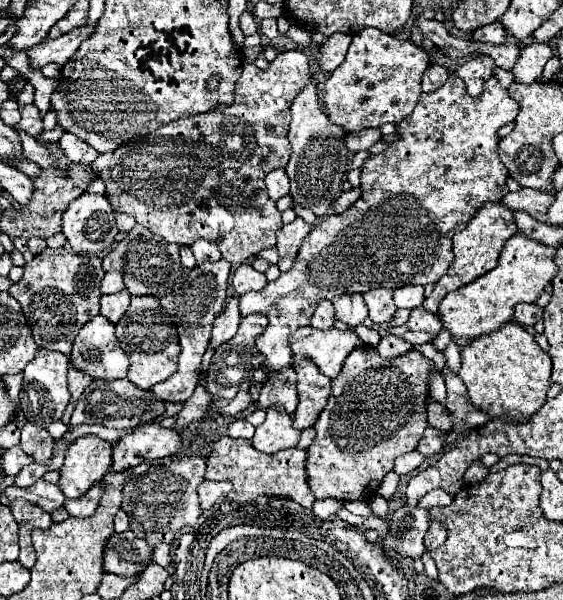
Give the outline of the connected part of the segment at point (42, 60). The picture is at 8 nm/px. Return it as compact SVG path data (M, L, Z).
M85 23L83 27L77 27L77 29L61 35L59 39L43 39L39 45L35 45L27 51L31 65L35 69L39 69L51 61L55 61L57 65L65 65L75 55L79 45L95 31L95 27L97 27L97 23Z

